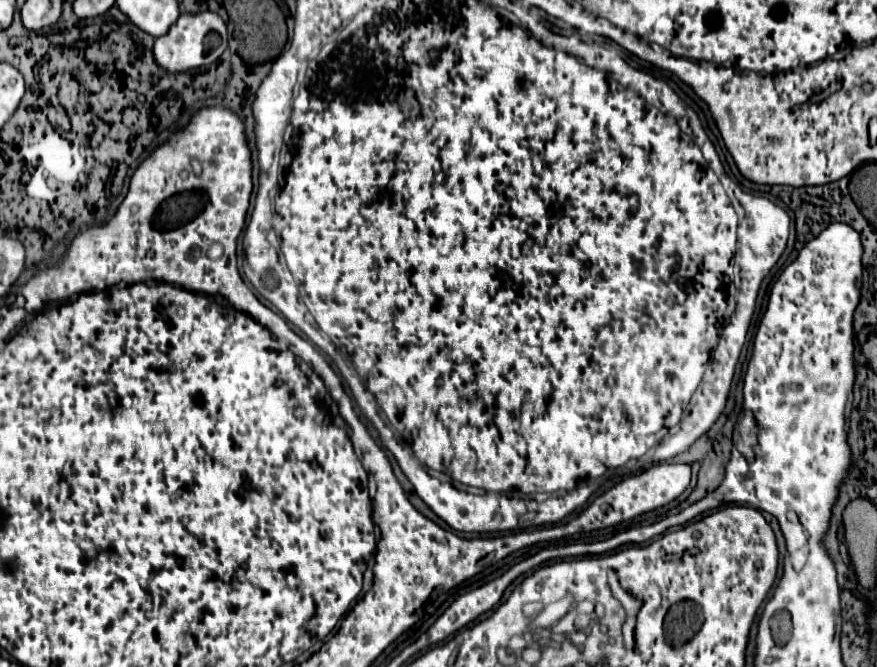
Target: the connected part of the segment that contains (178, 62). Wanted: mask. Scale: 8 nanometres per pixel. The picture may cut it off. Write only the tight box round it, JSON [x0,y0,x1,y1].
[154,11,228,71]

